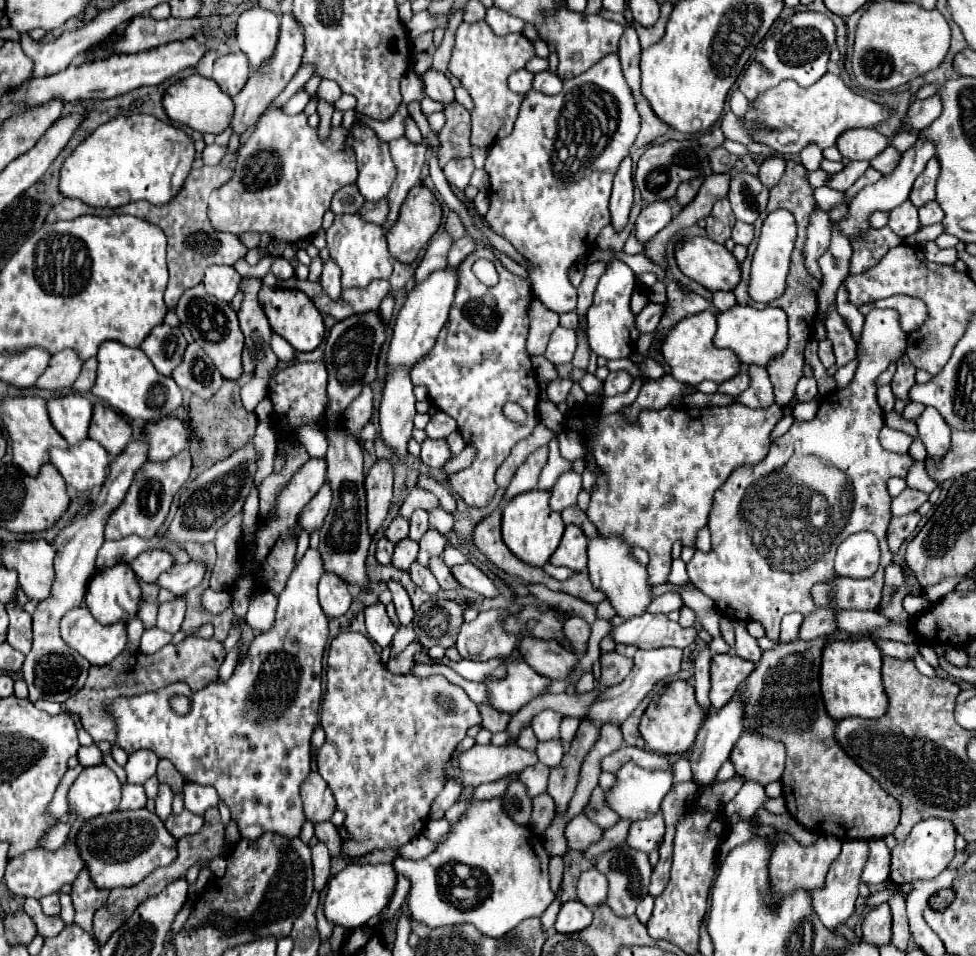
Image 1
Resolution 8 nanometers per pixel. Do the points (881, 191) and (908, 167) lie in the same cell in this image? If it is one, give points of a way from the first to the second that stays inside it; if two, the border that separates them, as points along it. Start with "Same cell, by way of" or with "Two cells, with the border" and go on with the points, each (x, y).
Same cell, by way of (895, 180)

